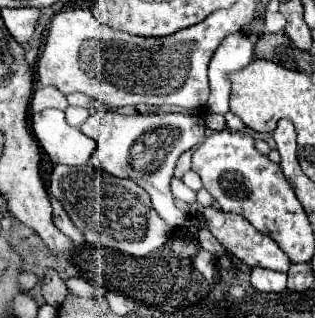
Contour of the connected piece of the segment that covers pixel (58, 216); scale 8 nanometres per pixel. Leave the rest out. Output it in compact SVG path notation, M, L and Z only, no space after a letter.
M50 196L50 202L52 202L52 210L54 210L52 222L56 224L56 228L58 228L60 232L64 232L68 238L72 238L76 244L84 244L84 242L86 242L84 234L80 234L80 230L72 224L72 220L70 220L70 216L66 214L66 210L62 208L62 204L60 204L54 196Z

